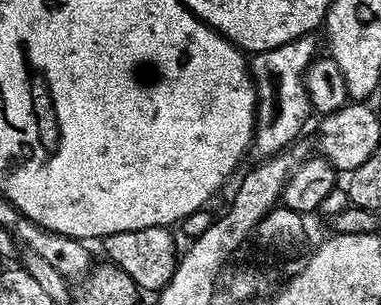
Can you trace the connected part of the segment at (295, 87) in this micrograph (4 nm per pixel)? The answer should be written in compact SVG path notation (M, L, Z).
M313 34L302 35L298 39L288 41L276 49L267 51L255 51L249 56L248 70L250 78L254 80L254 98L256 110L254 112L254 141L252 144L253 154L258 154L259 160L269 159L271 155L281 155L299 138L298 135L306 127L306 122L312 116L312 108L309 95L305 89L305 73L311 63L316 59L320 51L320 43L314 40Z

